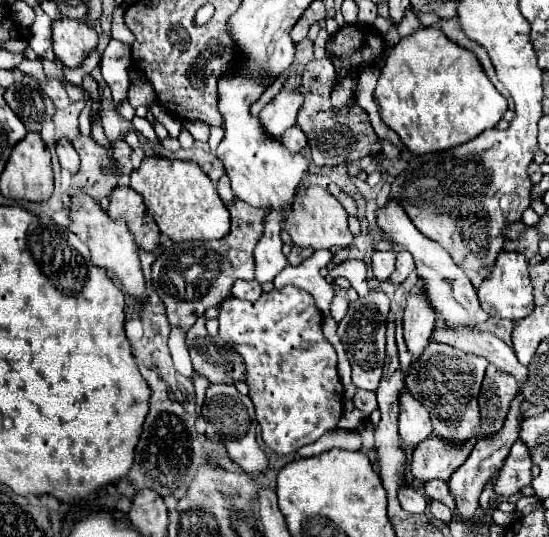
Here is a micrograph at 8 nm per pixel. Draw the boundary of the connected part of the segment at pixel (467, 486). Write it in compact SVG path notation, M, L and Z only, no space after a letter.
M519 393L513 403L511 403L511 409L509 409L509 415L505 419L505 425L503 425L503 431L493 435L493 437L483 437L477 441L475 449L471 451L471 455L467 457L467 461L451 475L449 479L449 487L451 487L451 493L455 495L455 501L457 501L457 509L455 513L459 513L463 519L471 519L475 515L475 509L479 507L479 495L483 491L483 487L487 485L487 481L491 479L491 475L505 463L505 457L509 455L509 449L511 445L517 441L519 437L519 405L523 403L523 395Z

